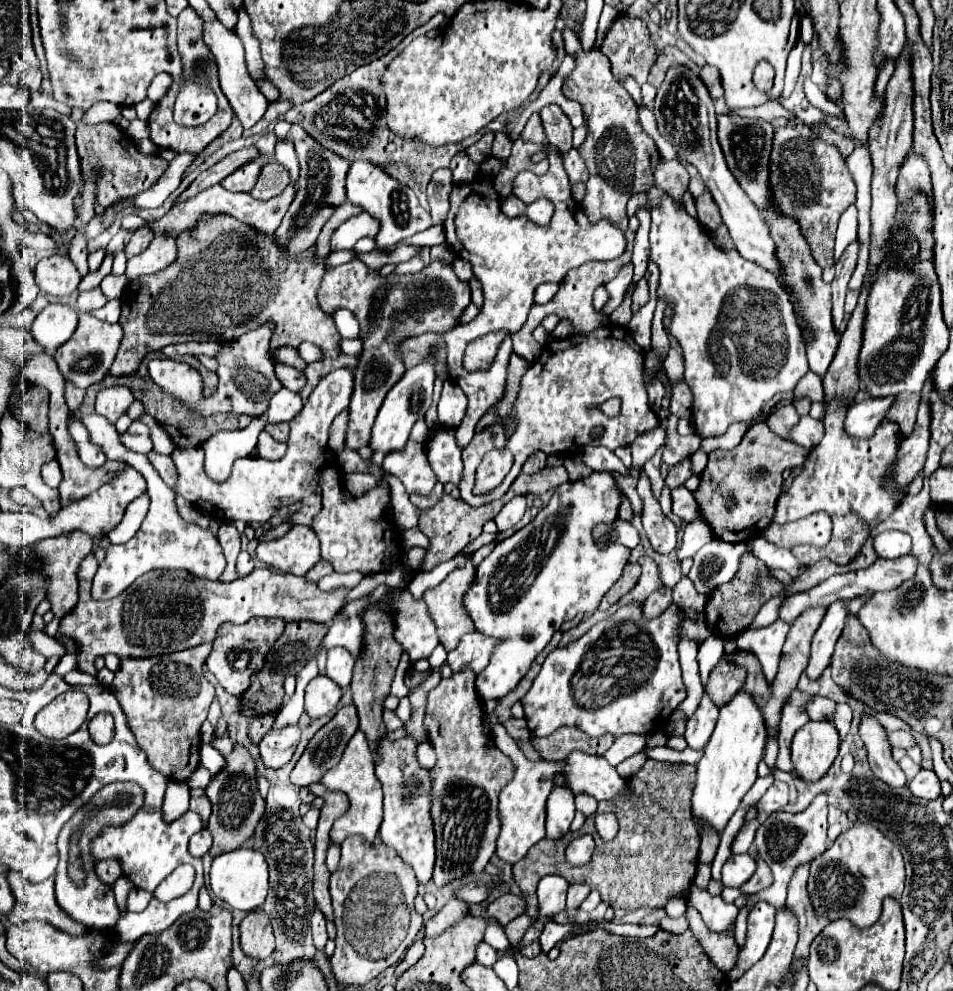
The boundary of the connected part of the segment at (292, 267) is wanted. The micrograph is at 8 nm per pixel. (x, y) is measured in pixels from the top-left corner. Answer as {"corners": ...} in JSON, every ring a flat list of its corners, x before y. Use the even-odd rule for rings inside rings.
{"corners":[[229,215,203,217,195,231,183,233,179,237,177,245,179,257,175,263,153,275,143,275,125,287,127,295,123,293,121,297,119,319,119,325,123,327,123,339,117,351,117,359,109,369,111,375,135,373,141,365,141,359,149,351,159,351,165,345,187,341,235,341,265,321,275,321,271,349,283,345,299,347,299,343,311,341,323,351,325,359,335,359,341,355,341,335,337,333,333,317,325,315,317,303,317,287,321,285,325,267,323,261,313,261,313,247,301,253,295,261,287,261,277,249,277,243,273,243,273,235,253,231,253,227,247,227]]}

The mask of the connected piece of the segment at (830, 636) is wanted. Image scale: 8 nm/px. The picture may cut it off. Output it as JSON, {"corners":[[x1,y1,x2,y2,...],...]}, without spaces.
{"corners":[[861,595,861,599,849,599,849,603,837,601,827,607,825,617,823,617,823,621,813,637,813,645,811,645,811,661,807,665,807,675,811,679,817,679,823,673,823,669,829,665,835,641,839,639,847,619,851,615,857,615,859,609,865,605,865,601,869,601,869,597,873,597,873,595]]}

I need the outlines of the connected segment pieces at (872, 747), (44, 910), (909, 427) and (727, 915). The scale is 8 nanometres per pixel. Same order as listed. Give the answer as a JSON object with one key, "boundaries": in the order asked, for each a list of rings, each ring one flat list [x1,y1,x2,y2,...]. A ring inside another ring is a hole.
{"boundaries":[[[863,715,859,723,859,735,865,743,871,771,877,779,885,781,891,787,905,787,905,773,891,757,891,747,887,741,887,731,881,729,875,717]],[[11,871,9,873,9,885,15,895,15,907,7,915,11,923,23,923,25,917,35,917,41,921,49,921,55,929,69,933,73,937,85,935,85,927,67,915,61,913,57,901,55,901,55,891,53,891,53,877,49,877,43,883,29,883,23,879,19,873]],[[913,393,899,395,893,401,893,407,889,407,889,411,887,411,887,415,883,417,881,423,893,423,893,421,897,421,901,425,903,435,907,437,909,433,913,433,913,427,915,427,917,407,919,407,919,395,913,395]],[[691,885,689,903,701,913,705,925,715,933,735,933,739,909,733,903,725,903,721,897,711,897,707,891]]]}

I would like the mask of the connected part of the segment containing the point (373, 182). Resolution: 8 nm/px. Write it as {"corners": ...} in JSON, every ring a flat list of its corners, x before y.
{"corners":[[369,161,351,163,351,169,347,173,347,199,379,221,379,231,375,235,377,247,393,247,399,241,431,227,431,217,419,205,417,195,409,187,397,183,393,177,389,177,385,171,381,171]]}

